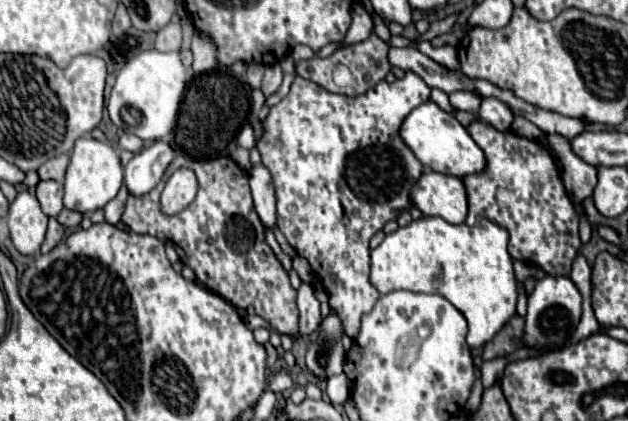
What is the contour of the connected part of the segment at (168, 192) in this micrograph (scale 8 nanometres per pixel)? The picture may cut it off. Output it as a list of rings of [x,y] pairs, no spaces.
[[[181,167],[165,183],[165,189],[161,193],[161,205],[163,209],[179,211],[175,205],[187,207],[195,195],[197,195],[197,175],[191,169]]]

